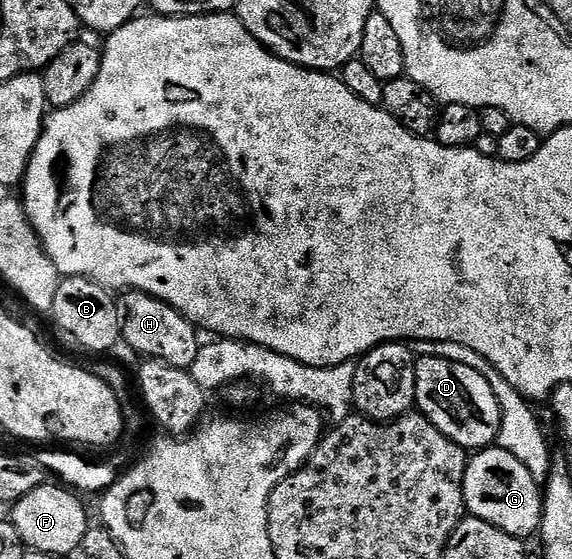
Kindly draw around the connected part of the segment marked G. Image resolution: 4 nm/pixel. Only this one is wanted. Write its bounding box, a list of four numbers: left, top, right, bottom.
[463,446,543,541]

